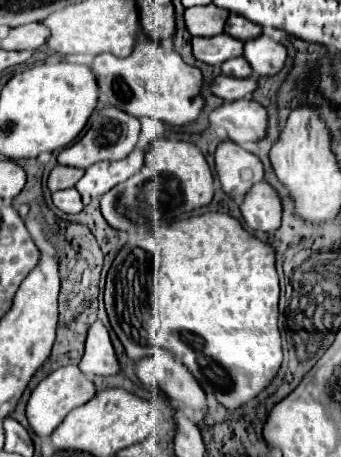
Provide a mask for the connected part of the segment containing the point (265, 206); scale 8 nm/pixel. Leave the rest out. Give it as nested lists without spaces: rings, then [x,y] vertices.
[[[260,181],[246,193],[240,211],[250,229],[274,233],[282,221],[282,199],[270,183]]]

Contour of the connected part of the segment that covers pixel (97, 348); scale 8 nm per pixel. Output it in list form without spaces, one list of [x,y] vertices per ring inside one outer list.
[[[96,321],[88,329],[88,339],[86,339],[86,351],[80,361],[82,373],[88,377],[94,375],[116,375],[120,371],[114,347],[110,343],[108,329],[102,325],[102,321]]]

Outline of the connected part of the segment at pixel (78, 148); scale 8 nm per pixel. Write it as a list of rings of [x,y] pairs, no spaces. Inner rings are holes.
[[[104,107],[102,111],[96,111],[90,119],[90,129],[86,131],[86,135],[74,143],[72,147],[66,147],[60,151],[58,155],[58,163],[60,165],[68,165],[68,167],[80,167],[80,169],[88,169],[90,165],[98,163],[98,161],[118,161],[124,159],[138,143],[138,135],[140,135],[140,121],[116,107]]]

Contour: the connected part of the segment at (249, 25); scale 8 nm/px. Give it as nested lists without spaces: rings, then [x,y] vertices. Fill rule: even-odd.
[[[232,13],[232,15],[228,17],[228,23],[226,23],[224,31],[226,31],[228,35],[240,39],[240,41],[248,41],[248,39],[258,37],[258,35],[262,33],[262,27],[256,25],[256,23],[252,23],[252,21],[248,21],[248,19],[244,19],[244,17],[240,17],[240,15],[234,15],[234,13]]]

